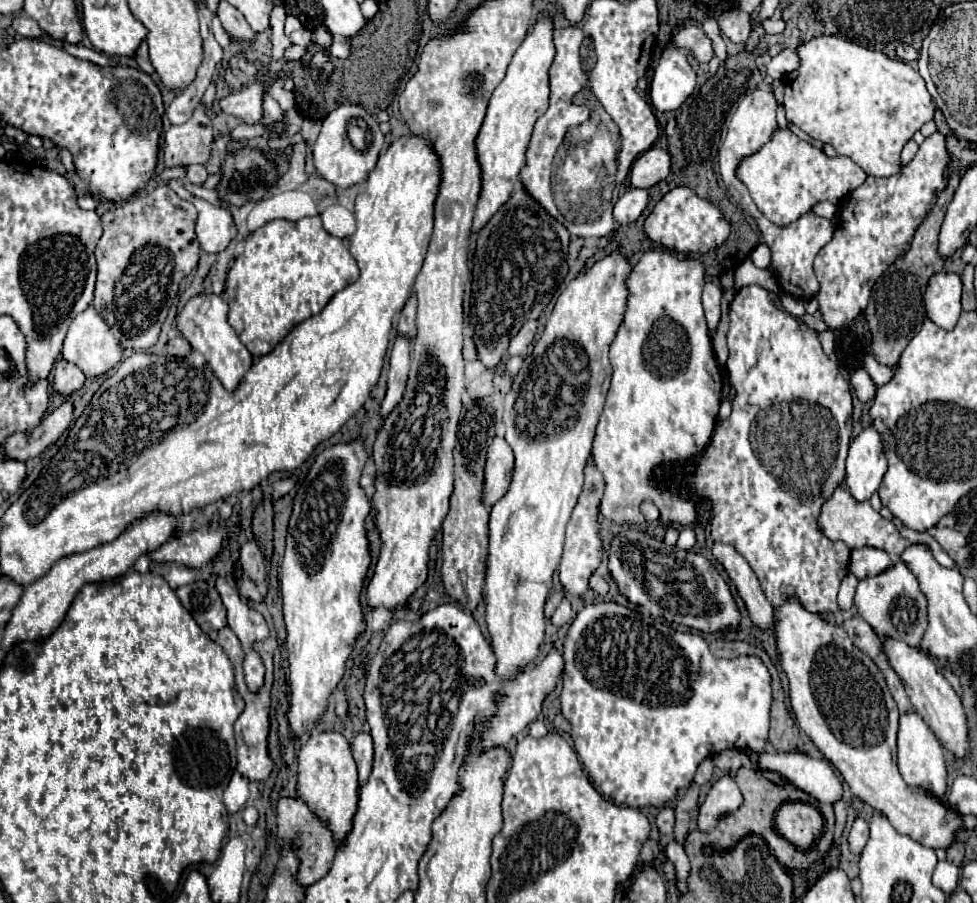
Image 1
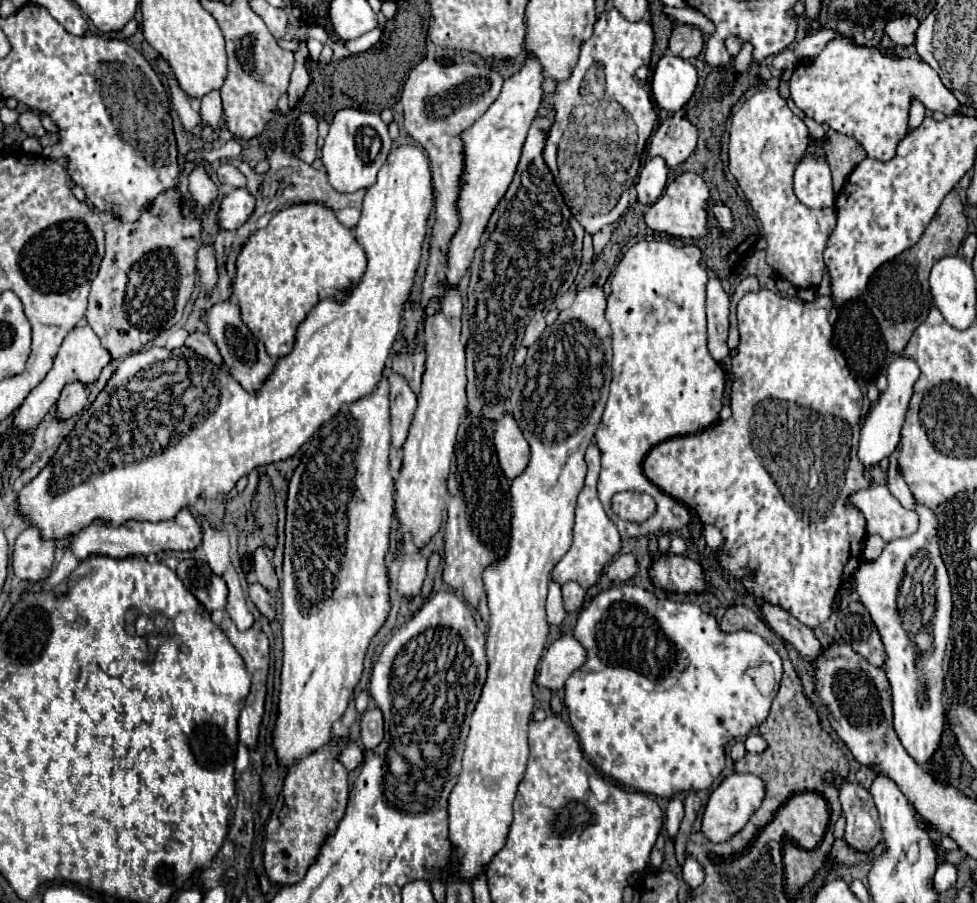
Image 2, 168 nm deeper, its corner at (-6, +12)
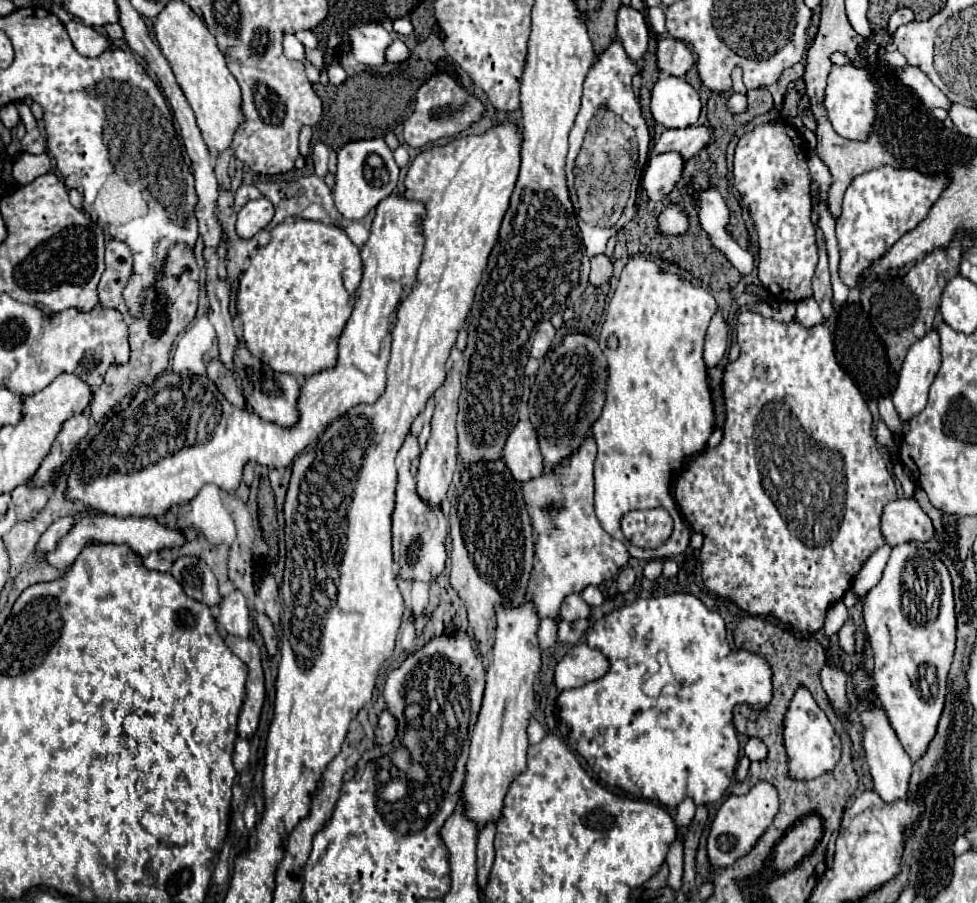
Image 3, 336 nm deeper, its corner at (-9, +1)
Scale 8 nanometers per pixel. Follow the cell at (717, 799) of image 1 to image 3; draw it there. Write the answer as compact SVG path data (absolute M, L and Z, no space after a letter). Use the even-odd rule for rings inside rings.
M769 782L755 784L743 796L729 796L717 810L711 830L709 830L709 838L707 838L709 862L715 868L731 866L731 862L747 854L747 850L751 850L751 846L759 840L759 834L763 834L763 830L771 824L771 818L777 814L777 810L779 810L777 790Z

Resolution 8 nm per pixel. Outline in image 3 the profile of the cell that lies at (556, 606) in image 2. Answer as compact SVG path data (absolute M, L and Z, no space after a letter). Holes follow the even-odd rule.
M543 618L539 628L539 646L541 650L557 644L557 618Z

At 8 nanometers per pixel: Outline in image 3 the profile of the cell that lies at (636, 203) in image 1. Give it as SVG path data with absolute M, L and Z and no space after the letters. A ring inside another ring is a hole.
M679 154L651 156L641 184L649 200L661 202L675 188L675 182L681 178L681 170L683 170L683 158L679 158Z

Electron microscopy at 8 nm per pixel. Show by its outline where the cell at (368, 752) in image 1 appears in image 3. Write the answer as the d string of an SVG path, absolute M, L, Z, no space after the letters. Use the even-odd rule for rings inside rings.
M383 710L379 714L379 724L375 728L375 742L377 746L389 744L395 738L395 718L391 718L391 714L387 710Z

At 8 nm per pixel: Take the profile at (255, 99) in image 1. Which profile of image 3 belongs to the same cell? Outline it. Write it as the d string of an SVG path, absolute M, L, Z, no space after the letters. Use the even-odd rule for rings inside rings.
M319 140L313 144L311 148L311 158L313 158L313 168L315 168L315 174L319 178L323 178L327 174L327 160L329 160L329 152L327 152L327 146Z

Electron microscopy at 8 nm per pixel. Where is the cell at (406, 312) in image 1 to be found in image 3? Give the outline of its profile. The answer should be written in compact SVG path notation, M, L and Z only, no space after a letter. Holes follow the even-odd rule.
M429 398L425 410L423 410L423 412L415 418L415 422L411 424L411 432L417 434L421 448L425 446L425 442L427 442L427 438L429 438L429 430L431 430L431 428L429 428L429 422L431 422L431 414L433 414L433 398Z

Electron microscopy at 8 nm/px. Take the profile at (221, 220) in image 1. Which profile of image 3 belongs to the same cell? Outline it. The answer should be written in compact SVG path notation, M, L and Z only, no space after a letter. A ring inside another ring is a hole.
M257 198L247 202L239 214L235 230L241 238L253 238L261 228L265 228L273 218L273 204L267 198Z

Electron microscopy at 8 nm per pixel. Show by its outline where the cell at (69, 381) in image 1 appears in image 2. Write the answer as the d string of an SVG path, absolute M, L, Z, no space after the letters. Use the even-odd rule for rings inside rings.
M72 383L66 385L58 403L56 403L56 421L68 421L76 415L82 413L84 405L86 405L86 387L82 383Z

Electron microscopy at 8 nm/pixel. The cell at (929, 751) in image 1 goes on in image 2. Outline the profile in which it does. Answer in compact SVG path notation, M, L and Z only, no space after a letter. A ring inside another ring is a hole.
M916 505L916 511L920 513L920 529L902 539L892 539L886 543L882 555L876 561L860 563L860 567L854 573L854 579L858 583L856 591L860 595L862 605L868 609L880 637L884 643L886 661L882 665L890 691L892 691L892 713L894 713L894 731L900 737L904 749L912 755L912 759L920 765L926 765L934 751L940 745L940 735L944 729L944 703L942 703L942 691L944 691L944 671L942 671L942 659L950 637L950 615L952 615L952 593L950 593L950 581L946 573L946 565L940 557L938 549L938 537L936 527L938 521L934 513L924 507Z

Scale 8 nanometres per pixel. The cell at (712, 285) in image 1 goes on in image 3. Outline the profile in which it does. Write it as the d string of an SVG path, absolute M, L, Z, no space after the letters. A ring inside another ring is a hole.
M717 310L715 316L711 318L711 324L707 328L707 336L705 336L705 364L707 368L715 368L723 362L725 354L727 354L727 322L723 318L723 312Z

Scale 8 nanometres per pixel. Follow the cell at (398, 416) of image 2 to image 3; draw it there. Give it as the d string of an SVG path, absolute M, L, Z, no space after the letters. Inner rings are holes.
M413 432L405 436L401 450L397 452L397 502L393 512L393 558L399 564L399 574L407 580L423 580L429 582L437 578L439 572L445 568L447 552L445 552L445 536L447 536L447 520L441 510L431 510L417 494L415 494L415 478L409 472L411 462L419 456L419 440Z

